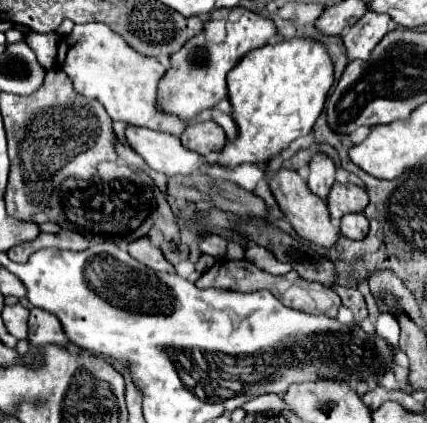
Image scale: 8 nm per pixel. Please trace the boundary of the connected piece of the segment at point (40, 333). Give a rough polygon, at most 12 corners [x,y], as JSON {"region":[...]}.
{"region":[[28,298],[20,304],[30,310],[28,336],[32,346],[62,344],[78,352],[66,342],[60,320],[50,312],[32,308]]}

